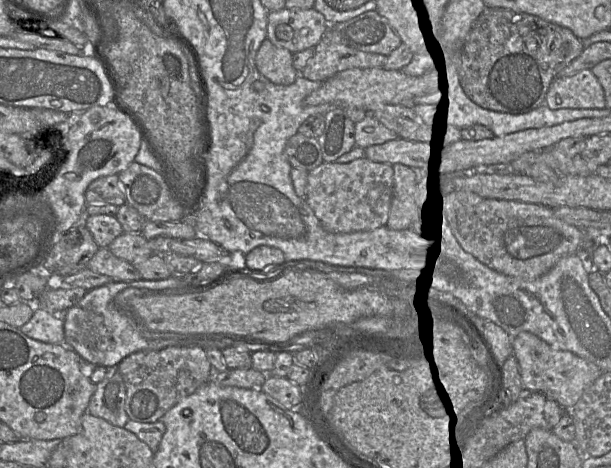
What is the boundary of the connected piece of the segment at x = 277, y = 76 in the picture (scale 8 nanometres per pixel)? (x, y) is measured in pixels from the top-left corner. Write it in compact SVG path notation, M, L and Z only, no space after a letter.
M268 38L261 43L255 58L258 71L276 85L290 85L299 75L293 67L292 54L289 50L275 46Z

